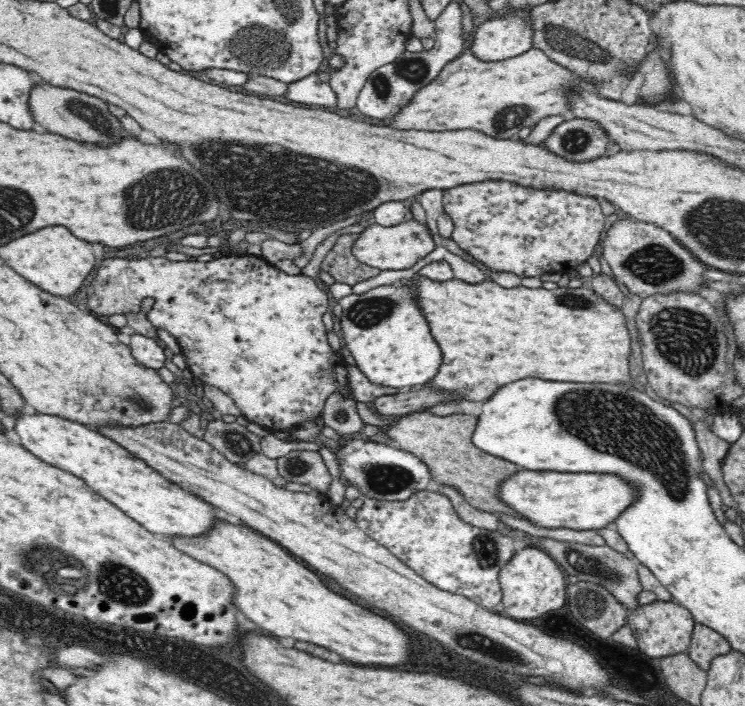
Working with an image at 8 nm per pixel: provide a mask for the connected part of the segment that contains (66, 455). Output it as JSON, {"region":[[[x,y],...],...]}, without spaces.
{"region":[[[22,413],[16,420],[14,427],[20,435],[21,443],[26,450],[35,454],[42,461],[55,466],[60,470],[68,471],[78,478],[86,481],[86,484],[101,494],[106,500],[115,504],[122,512],[125,512],[134,521],[147,528],[150,532],[162,537],[173,539],[174,537],[199,537],[206,535],[220,521],[216,517],[216,507],[199,496],[186,492],[175,482],[164,478],[157,470],[148,466],[147,462],[134,456],[129,450],[104,436],[98,430],[86,426],[84,423],[72,422],[58,415],[37,413],[34,416]]]}

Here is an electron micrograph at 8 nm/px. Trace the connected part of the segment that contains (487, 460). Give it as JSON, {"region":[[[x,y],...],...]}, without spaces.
{"region":[[[426,410],[426,411],[416,412],[416,413],[410,413],[409,415],[402,415],[400,416],[396,424],[392,426],[388,425],[387,427],[385,426],[382,428],[382,431],[386,434],[386,436],[388,436],[388,438],[390,438],[390,440],[392,440],[392,442],[397,442],[398,446],[400,446],[398,448],[411,452],[412,454],[415,454],[420,460],[422,460],[422,462],[426,463],[426,466],[428,467],[428,471],[430,471],[430,475],[432,475],[432,479],[434,481],[438,482],[438,484],[441,484],[444,486],[450,486],[454,489],[458,489],[458,491],[462,493],[462,497],[464,497],[464,499],[466,499],[466,501],[468,501],[468,503],[470,503],[474,508],[477,508],[479,511],[486,511],[489,513],[492,512],[492,510],[494,510],[495,513],[506,512],[506,514],[512,514],[520,518],[520,516],[517,516],[517,514],[514,514],[514,512],[512,512],[512,510],[510,510],[510,508],[508,508],[508,506],[506,506],[504,502],[500,502],[500,499],[498,499],[498,486],[500,486],[500,482],[502,482],[502,480],[506,480],[506,478],[508,478],[510,474],[514,474],[514,472],[518,472],[518,470],[522,470],[522,468],[518,468],[518,466],[512,466],[510,462],[504,462],[504,460],[498,460],[498,458],[494,458],[494,456],[490,456],[490,454],[486,454],[483,450],[480,450],[478,447],[472,444],[472,441],[470,441],[470,436],[472,436],[472,432],[474,432],[474,428],[476,428],[476,422],[478,422],[478,419],[476,418],[477,418],[477,415],[473,416],[465,413],[439,416]]]}

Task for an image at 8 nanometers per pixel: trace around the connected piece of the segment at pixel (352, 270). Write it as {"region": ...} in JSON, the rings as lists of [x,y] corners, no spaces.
{"region":[[[357,233],[341,234],[322,260],[321,268],[333,277],[336,283],[354,286],[372,280],[382,272],[356,259],[352,246],[358,237]]]}

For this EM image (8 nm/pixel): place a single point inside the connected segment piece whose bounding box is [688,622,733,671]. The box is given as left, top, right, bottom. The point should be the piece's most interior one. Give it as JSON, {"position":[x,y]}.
{"position":[706,643]}

